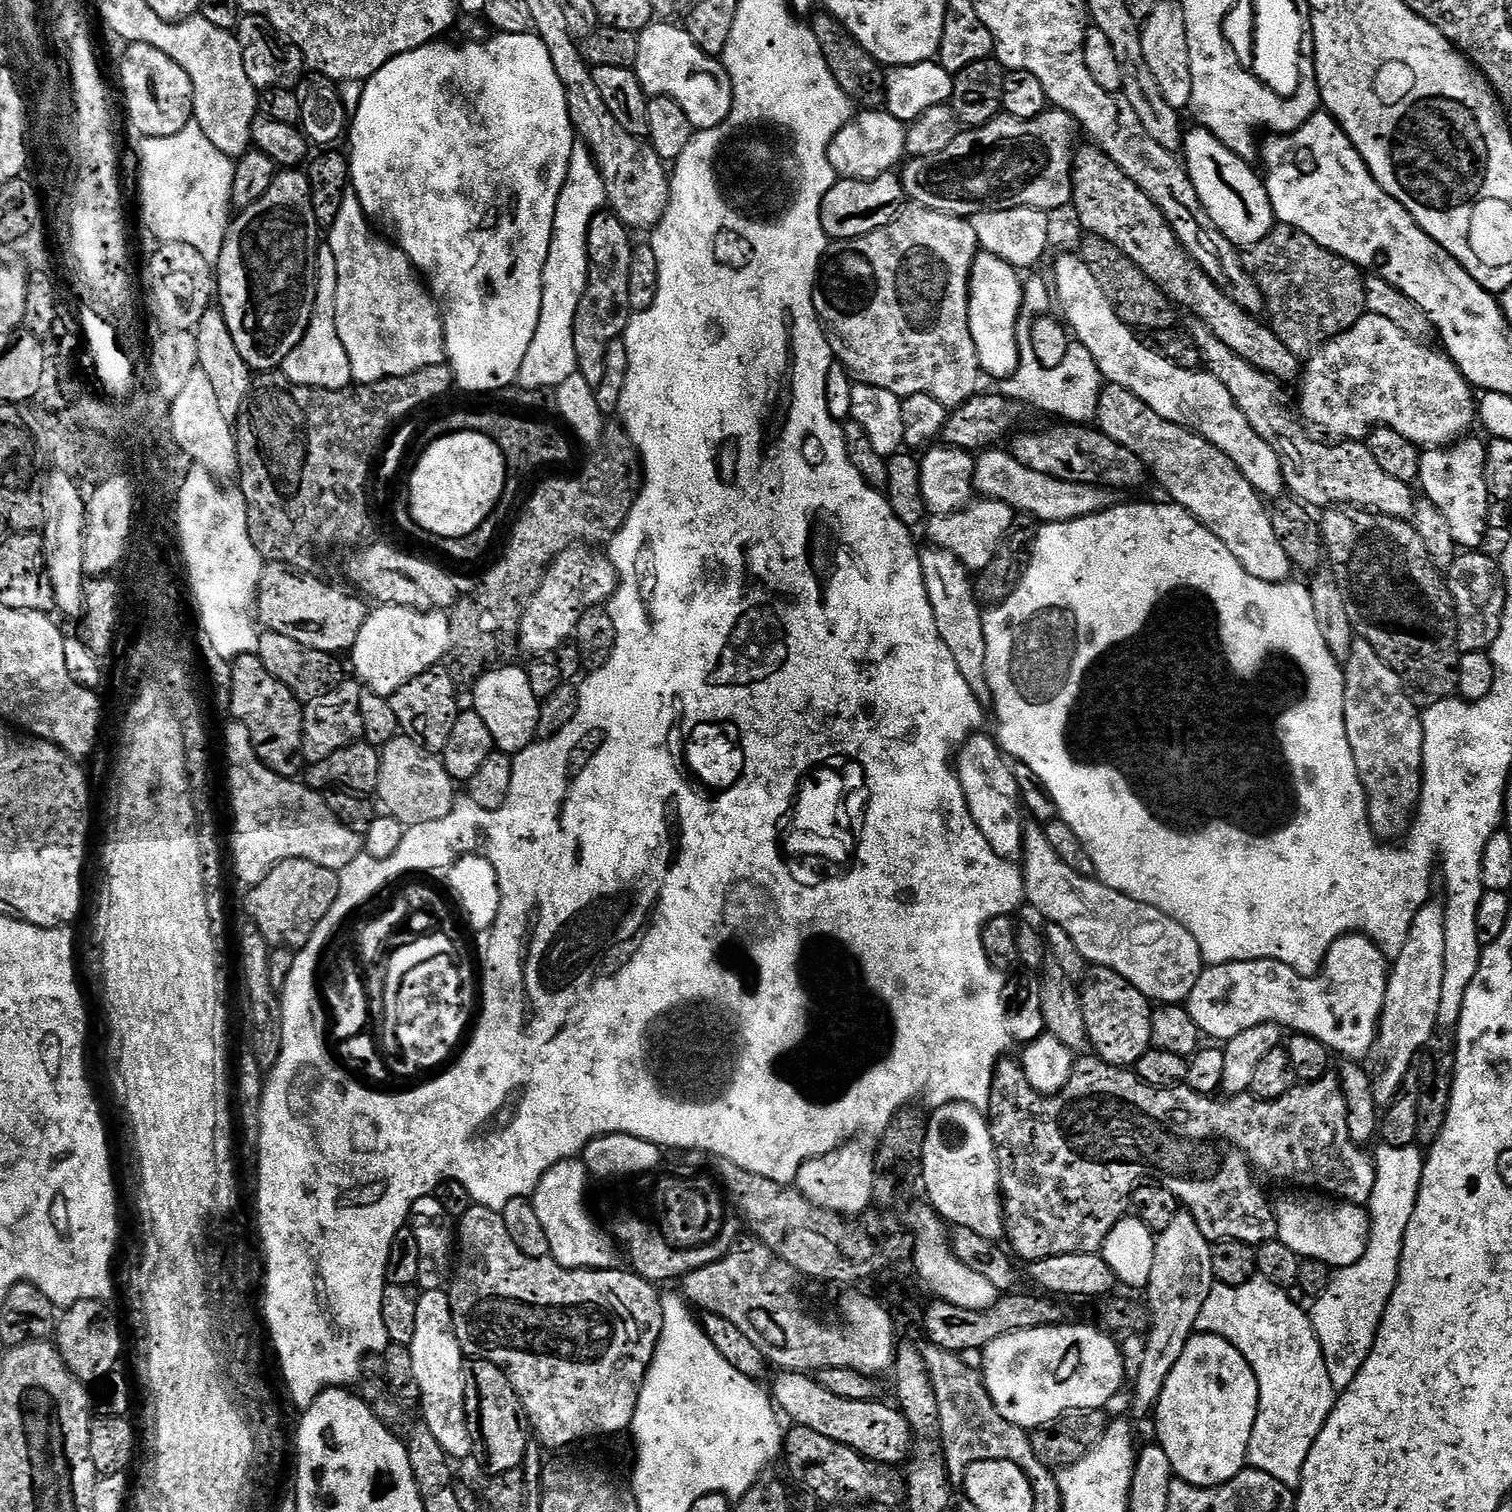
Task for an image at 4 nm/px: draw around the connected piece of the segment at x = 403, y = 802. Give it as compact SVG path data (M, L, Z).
M397 734L379 749L380 773L376 792L384 803L383 811L402 825L411 826L422 822L434 822L444 818L458 799L457 785L446 770L443 759L430 753L409 736Z

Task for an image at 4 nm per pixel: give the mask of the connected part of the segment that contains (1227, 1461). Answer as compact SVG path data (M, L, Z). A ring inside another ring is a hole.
M1196 1334L1189 1339L1182 1350L1182 1358L1174 1362L1166 1382L1160 1387L1160 1394L1154 1404L1156 1416L1155 1439L1160 1449L1170 1458L1173 1473L1187 1484L1199 1488L1216 1488L1225 1484L1248 1464L1248 1447L1250 1434L1254 1430L1254 1422L1258 1414L1259 1386L1252 1384L1254 1370L1242 1358L1242 1354L1230 1342L1221 1336L1205 1336Z

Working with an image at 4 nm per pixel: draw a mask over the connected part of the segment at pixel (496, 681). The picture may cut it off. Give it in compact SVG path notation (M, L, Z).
M501 666L485 671L485 676L472 692L471 707L486 722L493 745L501 752L515 754L537 739L534 727L534 704L541 704L541 697L530 690L530 678L523 667Z

